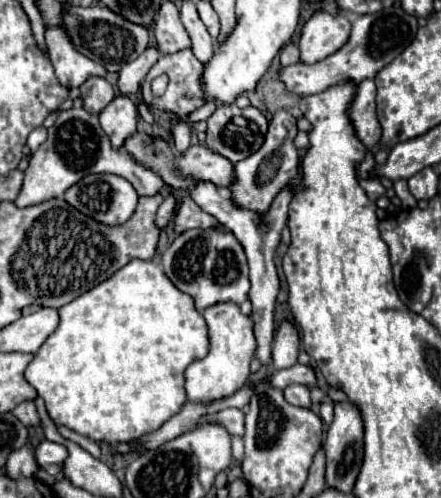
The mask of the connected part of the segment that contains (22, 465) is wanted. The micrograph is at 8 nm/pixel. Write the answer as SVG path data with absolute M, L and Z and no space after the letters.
M26 441L24 447L12 451L8 455L6 461L6 475L12 479L20 479L20 477L32 477L38 471L38 463L36 463L36 455L34 455L34 447L30 441Z

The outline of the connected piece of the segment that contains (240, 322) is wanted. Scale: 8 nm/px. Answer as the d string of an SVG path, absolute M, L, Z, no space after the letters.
M224 301L210 305L202 315L210 331L210 353L186 369L186 395L190 401L214 401L236 393L236 389L248 381L250 361L256 351L254 321L250 315L244 315L236 303Z

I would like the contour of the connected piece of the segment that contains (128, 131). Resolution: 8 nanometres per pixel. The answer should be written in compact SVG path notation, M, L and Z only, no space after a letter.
M116 95L102 111L100 125L108 133L114 149L124 149L124 141L136 131L138 109L128 95Z

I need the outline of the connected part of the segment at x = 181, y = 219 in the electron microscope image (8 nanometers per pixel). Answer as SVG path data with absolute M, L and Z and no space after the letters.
M184 197L178 205L178 211L174 215L174 223L176 223L176 233L182 233L186 229L194 229L194 227L200 227L200 229L210 229L210 227L220 227L220 223L204 213L194 201L190 201L190 197Z

